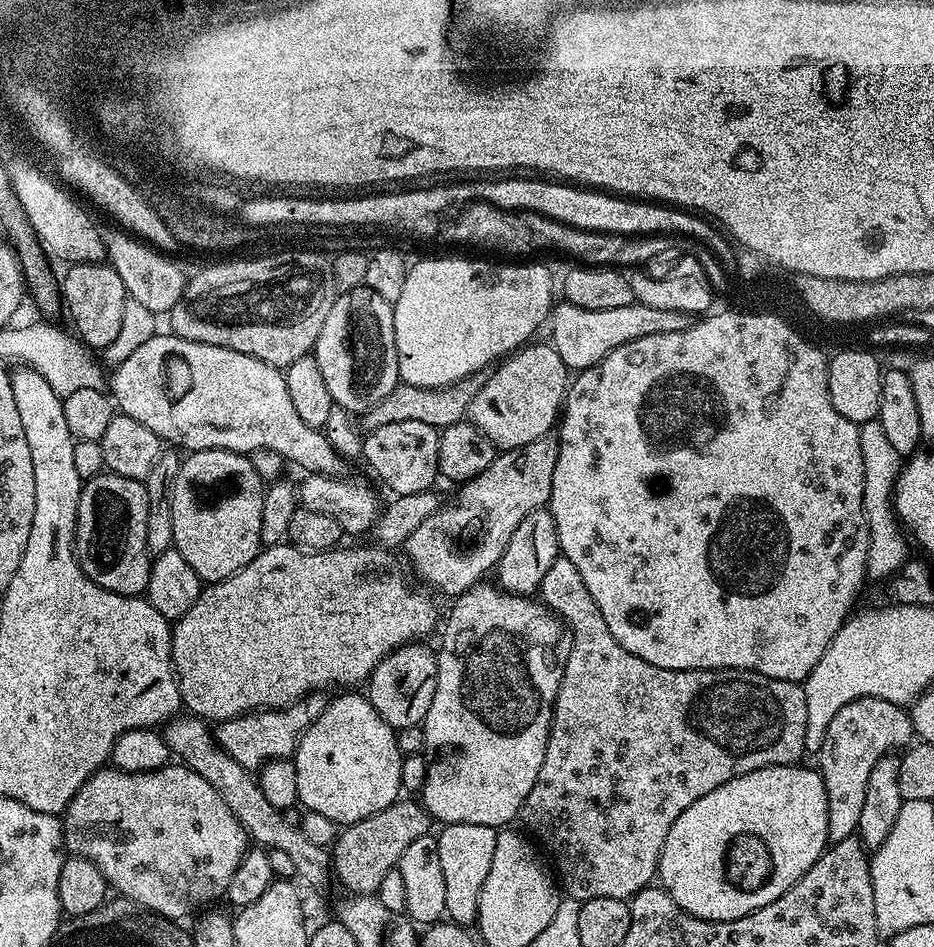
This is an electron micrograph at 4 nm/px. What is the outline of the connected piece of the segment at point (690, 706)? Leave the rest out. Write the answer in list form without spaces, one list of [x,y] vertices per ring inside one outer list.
[[[559,558],[554,561],[540,584],[538,596],[564,621],[572,638],[572,649],[564,667],[558,698],[552,711],[552,725],[546,742],[546,758],[542,758],[542,770],[538,770],[534,790],[526,794],[526,802],[520,808],[518,820],[529,828],[527,831],[535,837],[538,844],[540,839],[539,847],[545,853],[548,851],[552,855],[552,860],[560,871],[559,883],[571,899],[581,902],[590,898],[628,900],[657,879],[666,834],[670,834],[670,826],[674,826],[678,814],[682,814],[686,806],[698,802],[702,794],[710,794],[710,790],[718,790],[718,786],[730,782],[730,778],[738,778],[742,774],[750,774],[754,770],[768,768],[772,764],[795,764],[801,759],[800,755],[805,755],[806,694],[800,684],[766,678],[757,672],[747,672],[737,668],[670,670],[659,668],[630,654],[620,645],[618,638],[610,634],[610,626],[606,626],[606,618],[602,618],[602,610],[598,610],[594,598],[590,598],[590,590],[586,590],[586,582],[582,582],[582,574],[578,574],[578,566],[574,566],[574,562],[569,560]]]

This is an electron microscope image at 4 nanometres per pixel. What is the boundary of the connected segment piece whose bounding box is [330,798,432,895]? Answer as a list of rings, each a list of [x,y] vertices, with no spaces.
[[[402,798],[368,819],[360,819],[357,823],[343,827],[330,852],[335,877],[337,874],[349,893],[377,893],[390,870],[393,871],[399,865],[406,846],[410,846],[418,837],[429,835],[430,826],[432,819],[423,805],[415,799]]]

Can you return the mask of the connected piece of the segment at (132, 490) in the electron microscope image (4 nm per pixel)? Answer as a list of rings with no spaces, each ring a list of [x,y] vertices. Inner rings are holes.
[[[99,474],[85,479],[78,498],[76,557],[98,586],[123,596],[139,596],[148,587],[152,560],[146,542],[148,489],[125,476]]]

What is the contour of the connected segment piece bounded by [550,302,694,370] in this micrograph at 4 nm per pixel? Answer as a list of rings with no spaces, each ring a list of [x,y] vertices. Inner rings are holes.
[[[560,302],[550,313],[552,337],[550,343],[558,350],[562,362],[570,370],[593,368],[606,354],[618,350],[626,342],[634,342],[638,338],[646,338],[650,334],[670,334],[681,332],[691,327],[693,317],[678,310],[657,310],[654,306],[631,304],[621,306],[618,310],[586,310],[577,304]]]

